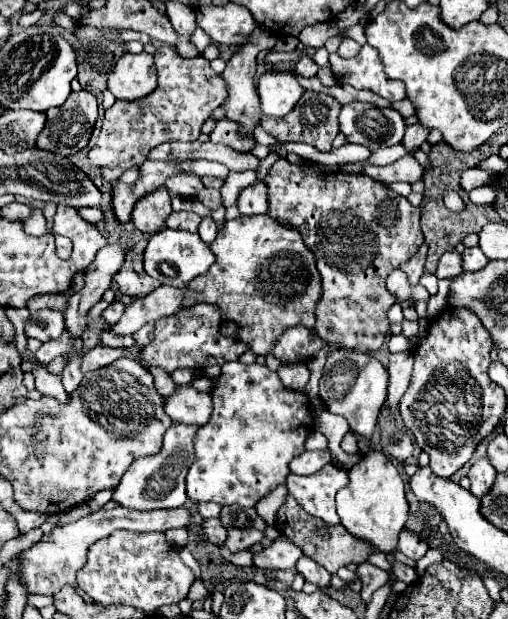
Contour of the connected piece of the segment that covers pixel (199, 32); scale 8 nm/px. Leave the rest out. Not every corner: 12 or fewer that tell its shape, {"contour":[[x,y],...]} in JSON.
{"contour":[[199,27],[190,41],[201,54],[214,44],[212,38]]}

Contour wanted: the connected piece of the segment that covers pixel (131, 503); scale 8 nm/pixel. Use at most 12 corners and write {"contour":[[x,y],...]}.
{"contour":[[172,424],[162,450],[132,462],[112,500],[178,508],[198,426]]}

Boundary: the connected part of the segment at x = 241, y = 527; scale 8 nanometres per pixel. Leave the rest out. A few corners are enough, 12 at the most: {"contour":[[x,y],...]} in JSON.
{"contour":[[224,506],[230,552],[250,550],[266,522],[254,508]]}

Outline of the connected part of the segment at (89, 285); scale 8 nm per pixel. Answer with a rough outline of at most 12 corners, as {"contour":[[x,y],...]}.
{"contour":[[108,244],[92,262],[86,284],[70,296],[66,330],[82,336],[86,312],[102,300],[126,260],[126,246]]}

